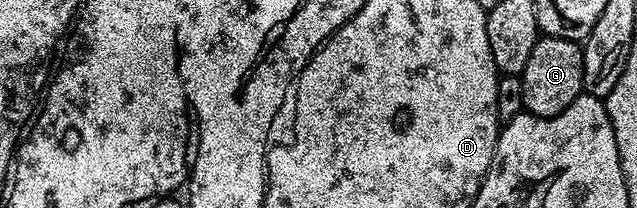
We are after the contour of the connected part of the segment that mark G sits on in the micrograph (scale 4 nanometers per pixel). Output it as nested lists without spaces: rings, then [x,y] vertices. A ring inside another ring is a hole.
[[[537,37],[520,83],[527,113],[537,114],[540,118],[561,114],[584,89],[584,51],[581,43],[565,38]]]

